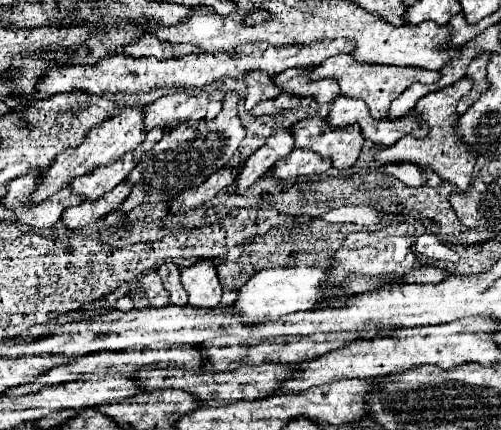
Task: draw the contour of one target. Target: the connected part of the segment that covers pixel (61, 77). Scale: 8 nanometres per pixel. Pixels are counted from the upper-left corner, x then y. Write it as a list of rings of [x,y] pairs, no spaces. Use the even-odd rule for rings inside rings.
[[[339,38],[329,42],[317,42],[311,46],[271,46],[267,42],[255,42],[239,46],[235,52],[197,52],[183,58],[173,60],[157,60],[157,58],[129,58],[127,54],[115,54],[99,60],[95,66],[77,64],[67,68],[51,68],[37,84],[37,98],[49,98],[57,92],[71,92],[71,90],[85,90],[91,94],[147,94],[153,90],[177,90],[177,88],[203,88],[205,84],[211,84],[217,78],[237,78],[253,70],[261,70],[263,74],[277,76],[281,70],[287,68],[309,68],[319,66],[325,58],[337,56],[337,54],[349,54],[353,50],[353,44]]]

